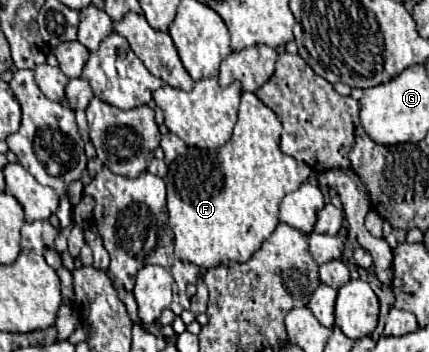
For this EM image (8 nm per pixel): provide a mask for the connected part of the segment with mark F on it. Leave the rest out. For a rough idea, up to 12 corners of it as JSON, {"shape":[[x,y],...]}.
{"shape":[[244,92],[234,134],[168,164],[182,262],[246,262],[313,172]]}

